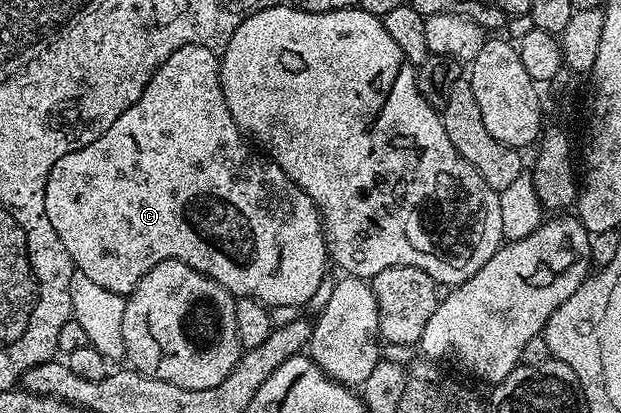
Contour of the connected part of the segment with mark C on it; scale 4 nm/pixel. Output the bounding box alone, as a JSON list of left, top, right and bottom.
[45,43,331,309]

